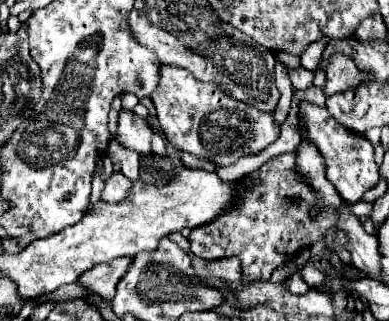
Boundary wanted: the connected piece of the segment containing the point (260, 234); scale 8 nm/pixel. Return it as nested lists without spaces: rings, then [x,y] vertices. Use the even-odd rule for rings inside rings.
[[[284,153],[268,161],[262,169],[258,169],[262,181],[248,193],[238,209],[220,215],[216,221],[196,227],[190,233],[190,251],[204,259],[224,259],[236,255],[240,259],[240,267],[244,267],[244,279],[270,279],[272,271],[282,263],[288,263],[292,255],[302,247],[316,245],[322,235],[336,225],[334,211],[320,211],[312,215],[310,209],[316,203],[316,193],[302,181],[296,173],[296,155]],[[248,271],[258,271],[258,275],[248,275]]]

